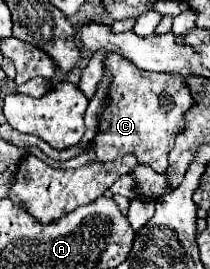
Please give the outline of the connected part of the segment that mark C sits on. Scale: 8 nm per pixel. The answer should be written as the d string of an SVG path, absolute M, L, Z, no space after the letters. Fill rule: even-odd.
M108 53L104 67L114 79L108 91L108 103L98 121L96 159L116 161L132 153L138 157L138 163L154 167L156 173L166 173L168 151L174 147L176 135L184 131L184 115L192 107L192 95L184 79L178 75L142 71L116 53Z

